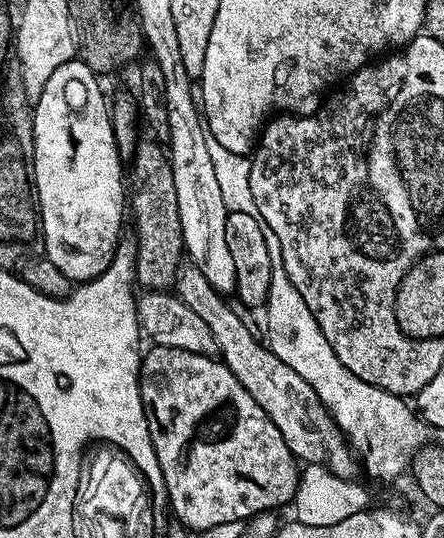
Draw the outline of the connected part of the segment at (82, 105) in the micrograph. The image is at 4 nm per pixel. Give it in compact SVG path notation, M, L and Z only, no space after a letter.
M76 57L70 59L61 69L57 69L45 81L45 89L41 91L41 97L34 100L33 118L31 128L35 138L35 193L39 205L39 218L41 220L41 247L44 247L45 257L65 273L65 277L82 285L88 283L91 279L96 279L109 265L114 262L114 253L118 247L119 236L122 235L125 222L123 222L123 211L125 215L125 163L120 159L117 145L115 144L113 129L111 128L111 112L109 110L109 99L103 96L103 91L99 88L101 83L100 76L89 69L82 59Z

